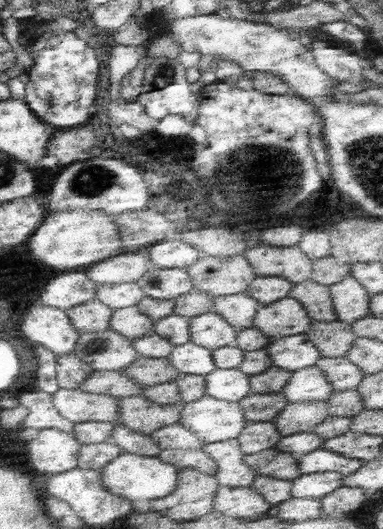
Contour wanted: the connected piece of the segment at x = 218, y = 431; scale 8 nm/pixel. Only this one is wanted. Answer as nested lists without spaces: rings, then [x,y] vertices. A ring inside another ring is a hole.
[[[206,395],[187,404],[180,424],[211,444],[236,439],[249,422],[240,402],[220,401]]]

